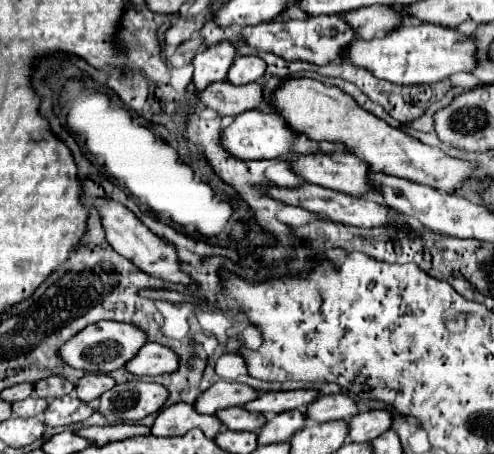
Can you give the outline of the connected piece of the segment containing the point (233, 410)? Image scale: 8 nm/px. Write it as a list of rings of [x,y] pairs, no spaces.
[[[228,407],[214,413],[220,423],[230,431],[260,431],[260,425],[266,423],[264,415],[244,411],[244,407]]]

